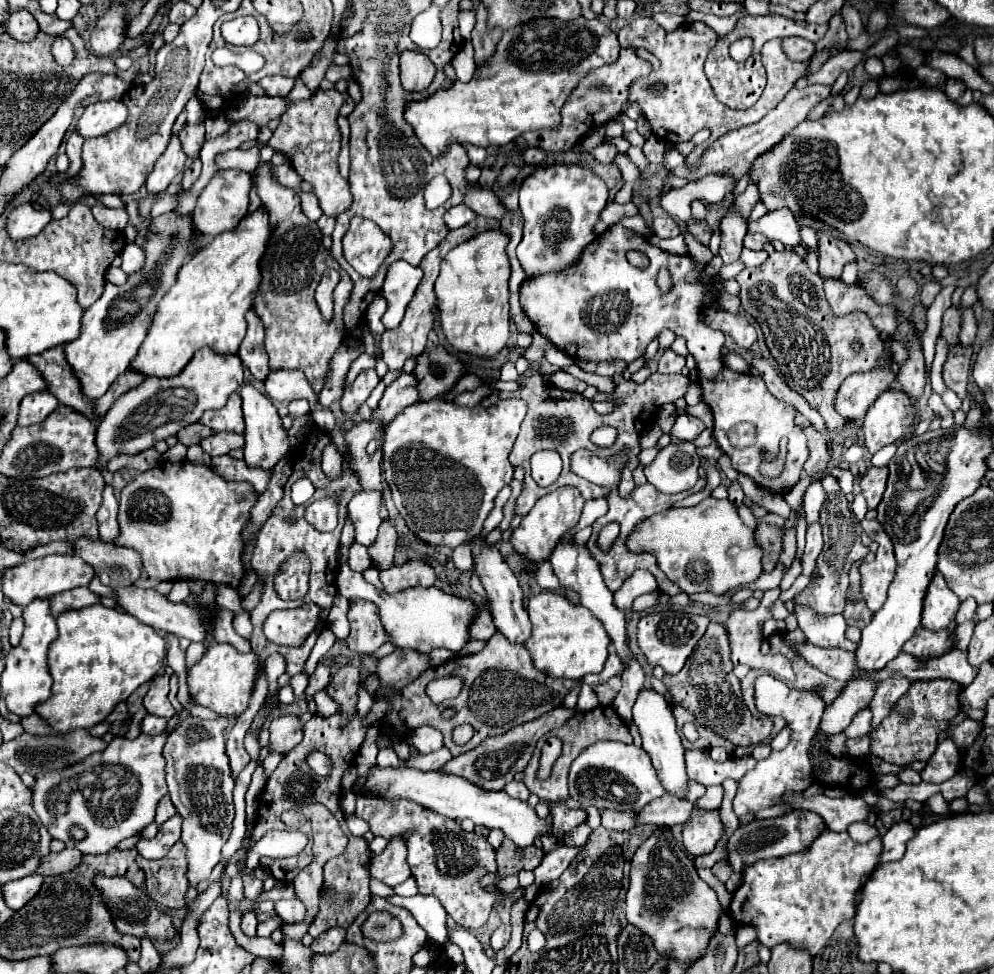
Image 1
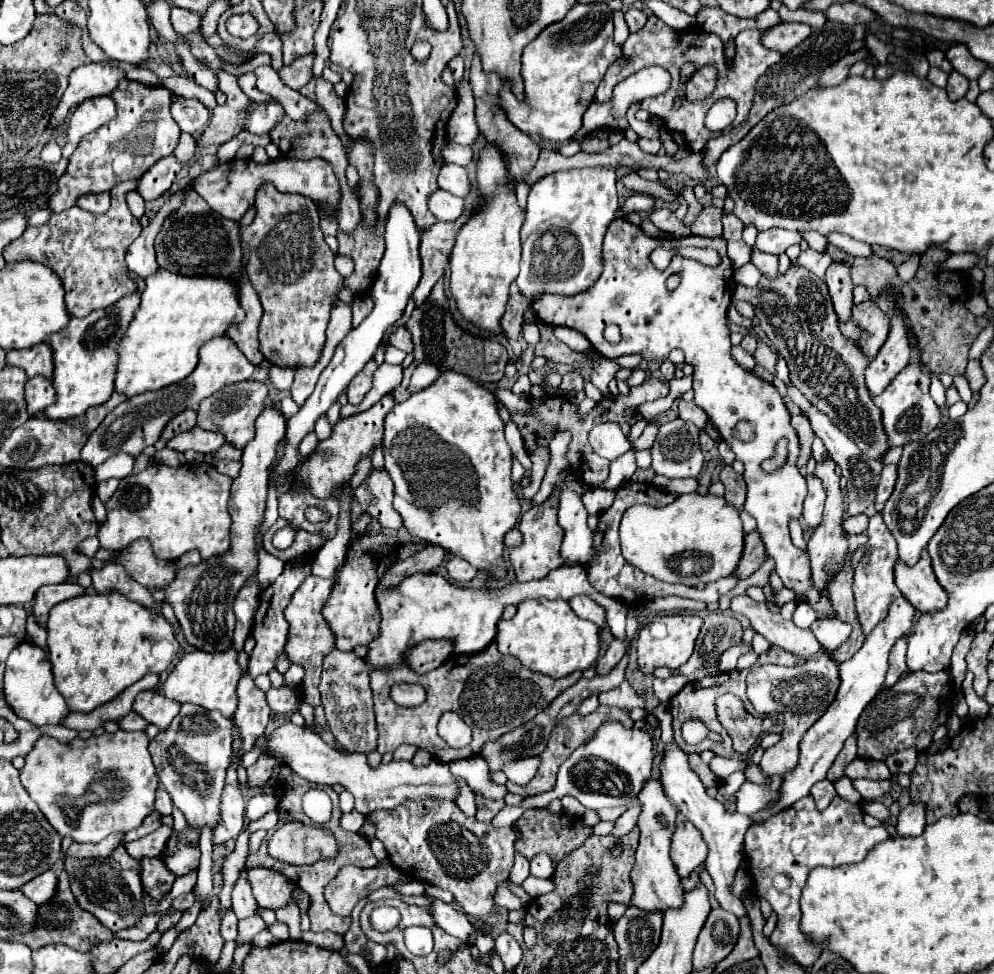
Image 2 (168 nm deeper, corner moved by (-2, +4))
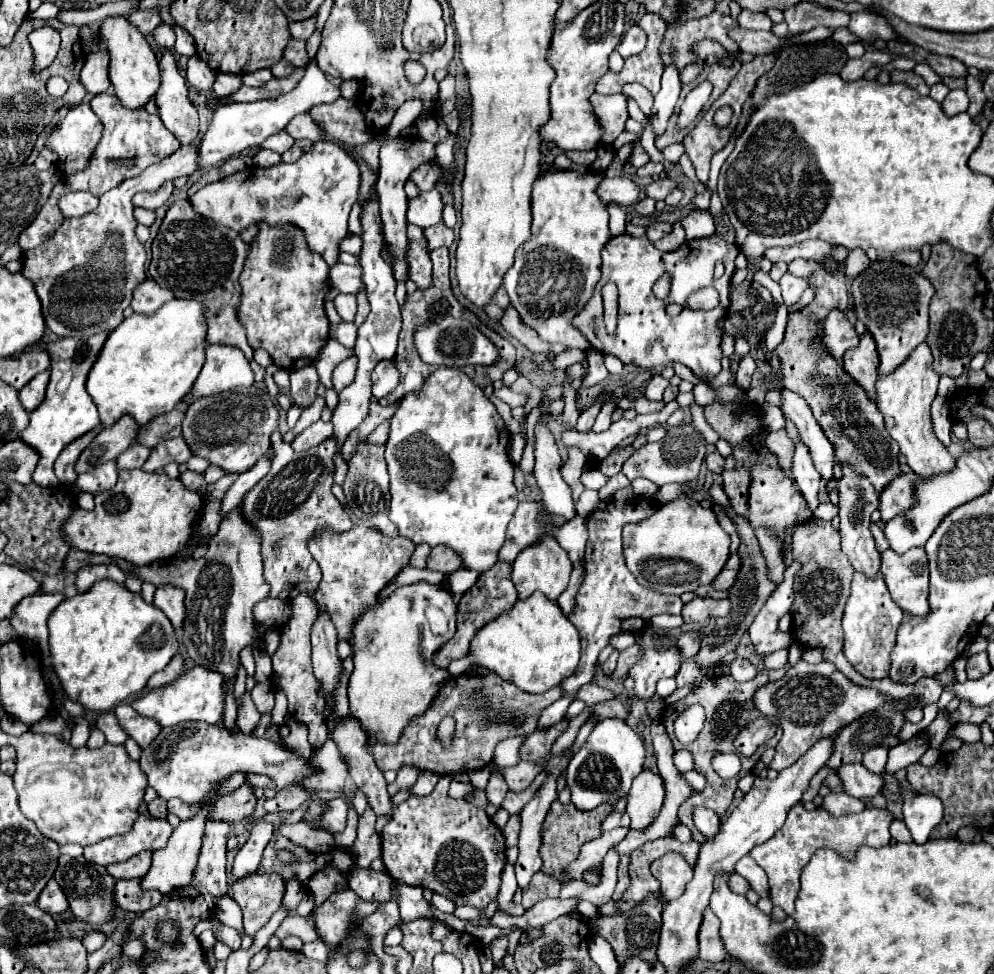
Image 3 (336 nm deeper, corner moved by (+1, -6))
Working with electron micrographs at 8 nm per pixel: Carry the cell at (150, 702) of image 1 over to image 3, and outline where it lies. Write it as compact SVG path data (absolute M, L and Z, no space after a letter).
M124 702L124 704L118 704L118 706L114 708L114 716L116 716L120 728L122 728L132 740L136 740L136 744L138 744L140 748L146 748L146 746L158 736L158 732L160 732L160 726L158 726L154 720L148 720L148 718L136 714L136 712L130 708L130 704L126 704L126 702Z

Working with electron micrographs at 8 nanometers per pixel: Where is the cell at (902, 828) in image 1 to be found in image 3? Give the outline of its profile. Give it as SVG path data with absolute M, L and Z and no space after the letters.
M882 774L884 786L892 786L894 794L900 794L904 800L904 824L908 826L916 844L924 844L930 832L942 822L944 806L942 800L932 794L918 794L914 790L906 790L900 786L894 774Z

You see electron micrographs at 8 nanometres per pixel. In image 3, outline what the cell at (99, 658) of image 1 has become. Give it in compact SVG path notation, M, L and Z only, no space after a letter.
M112 580L96 582L88 592L66 598L48 620L50 650L56 674L70 700L80 702L90 712L110 712L120 702L136 696L146 688L152 674L162 670L178 652L174 628L160 608L146 604L142 594L120 588Z

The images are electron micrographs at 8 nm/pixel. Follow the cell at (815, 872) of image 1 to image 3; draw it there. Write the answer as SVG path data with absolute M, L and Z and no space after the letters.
M796 804L790 808L784 826L770 840L752 848L750 856L768 874L770 900L776 906L780 906L788 916L792 916L794 900L800 890L800 872L818 848L832 848L846 858L850 858L852 852L856 852L856 848L862 844L868 844L872 848L882 848L890 844L888 824L892 824L892 820L894 820L894 814L886 808L866 808L860 814L848 814L848 816L836 818L836 816L828 816L828 812L824 812L822 808L808 812L804 810L802 804Z

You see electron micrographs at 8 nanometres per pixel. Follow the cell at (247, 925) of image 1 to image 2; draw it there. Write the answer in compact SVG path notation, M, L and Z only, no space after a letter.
M245 868L241 872L241 878L237 880L235 888L233 888L233 912L237 914L237 918L249 918L253 914L257 914L259 906L255 906L255 898L251 892L251 886L245 878Z

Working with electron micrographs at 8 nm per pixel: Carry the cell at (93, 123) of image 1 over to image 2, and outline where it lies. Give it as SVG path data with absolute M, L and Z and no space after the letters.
M99 96L99 98L89 98L83 104L77 106L77 110L71 114L69 126L67 126L67 146L63 148L63 158L71 158L73 150L85 138L89 132L95 132L103 124L111 122L115 118L117 106L111 96Z

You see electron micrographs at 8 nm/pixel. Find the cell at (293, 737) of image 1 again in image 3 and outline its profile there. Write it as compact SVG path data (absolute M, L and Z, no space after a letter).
M242 784L234 794L220 796L214 802L210 820L222 820L228 824L236 824L236 822L242 822L244 818L252 816L254 808L256 808L254 788L248 784Z

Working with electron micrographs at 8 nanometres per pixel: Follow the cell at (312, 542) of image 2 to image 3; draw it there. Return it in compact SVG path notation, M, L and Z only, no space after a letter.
M276 432L272 436L272 448L276 450L276 458L272 460L270 472L250 492L246 492L242 512L244 518L260 530L264 580L270 584L270 598L294 600L302 592L312 596L320 584L320 566L308 552L312 532L318 528L346 532L352 528L352 522L330 490L334 472L332 458L338 452L332 438L306 452L294 452L282 442L280 432Z

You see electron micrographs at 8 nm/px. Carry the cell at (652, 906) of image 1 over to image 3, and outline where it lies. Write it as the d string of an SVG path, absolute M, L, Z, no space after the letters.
M648 768L636 776L632 782L632 788L628 792L628 816L632 818L630 828L642 830L652 824L652 820L658 816L662 802L664 802L664 778Z

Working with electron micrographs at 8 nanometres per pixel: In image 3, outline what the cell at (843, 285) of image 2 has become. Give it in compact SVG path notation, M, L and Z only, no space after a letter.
M832 310L832 314L826 318L822 328L824 328L824 336L822 336L824 348L828 350L830 356L834 356L840 362L842 362L844 352L848 352L848 348L854 348L860 342L858 332L848 322L844 312Z

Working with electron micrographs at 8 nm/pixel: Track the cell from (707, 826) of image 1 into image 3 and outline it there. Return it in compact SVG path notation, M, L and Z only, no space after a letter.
M670 852L652 862L652 874L660 882L660 896L664 902L678 898L692 880L692 866L678 854Z

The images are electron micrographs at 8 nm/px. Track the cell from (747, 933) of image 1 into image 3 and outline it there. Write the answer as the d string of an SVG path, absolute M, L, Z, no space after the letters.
M744 856L738 864L736 864L736 872L740 876L744 876L749 884L752 884L752 889L761 897L769 894L768 877L764 870L750 858Z

